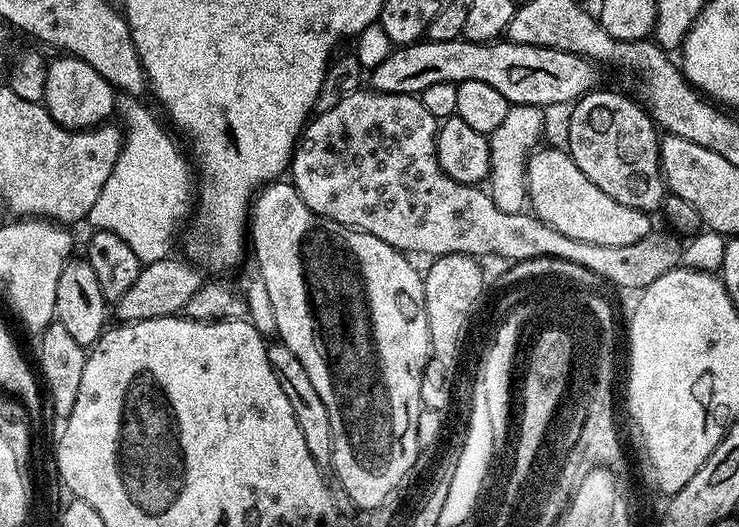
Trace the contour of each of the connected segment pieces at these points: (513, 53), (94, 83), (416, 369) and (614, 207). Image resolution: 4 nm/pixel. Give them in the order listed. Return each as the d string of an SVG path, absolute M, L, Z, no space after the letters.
M421 39L414 44L393 47L392 53L378 67L371 69L371 87L386 94L418 94L426 86L438 82L457 85L462 82L487 82L502 98L513 104L571 105L581 96L593 91L597 65L573 52L563 52L542 46L526 46L511 42L476 44L473 40L450 42Z
M60 54L48 65L46 74L46 94L42 101L45 110L64 128L95 128L116 112L118 92L94 66L77 56Z
M273 182L264 185L252 202L250 213L250 248L256 251L256 264L260 267L260 276L264 279L264 292L268 295L268 304L272 307L272 320L276 323L279 343L290 346L297 356L298 362L306 369L310 383L318 395L326 411L330 413L330 430L334 438L331 471L336 471L336 480L342 491L348 495L357 509L363 510L383 504L393 495L392 491L408 476L408 471L416 464L416 459L422 456L418 446L418 414L422 410L422 376L428 361L430 346L430 326L426 318L426 294L424 293L424 278L421 269L411 264L409 257L394 246L382 242L382 238L374 238L374 234L366 234L358 228L347 228L344 224L334 222L330 218L322 218L302 202L298 190L290 182Z
M537 147L528 159L528 198L531 211L538 219L570 238L578 238L578 242L598 242L598 246L630 246L630 242L638 242L638 238L646 238L646 234L653 231L649 213L622 206L622 202L614 202L610 194L602 194L602 190L578 170L563 147L544 147Z

